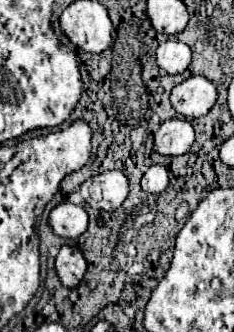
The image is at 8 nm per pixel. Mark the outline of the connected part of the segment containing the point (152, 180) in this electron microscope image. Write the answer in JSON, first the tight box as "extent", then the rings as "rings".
{"extent":[142,164,168,192],"rings":[[[160,164],[150,166],[142,176],[142,190],[144,192],[164,192],[168,186],[168,170]]]}

